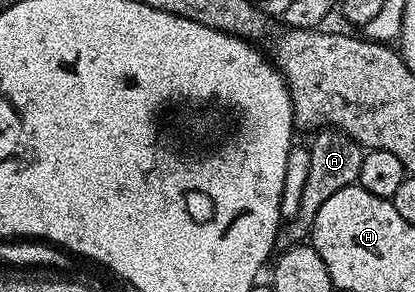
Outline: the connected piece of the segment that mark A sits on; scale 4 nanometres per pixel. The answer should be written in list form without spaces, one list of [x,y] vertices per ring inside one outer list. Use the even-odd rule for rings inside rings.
[[[322,130],[315,136],[318,137],[315,138],[314,144],[309,145],[308,179],[304,181],[304,195],[300,197],[300,210],[295,216],[289,217],[284,228],[284,236],[287,236],[290,242],[302,242],[309,237],[310,228],[316,218],[316,210],[320,210],[320,206],[324,206],[324,202],[328,202],[328,198],[332,198],[336,190],[344,190],[350,184],[358,183],[360,162],[364,155],[362,145],[337,130]]]

